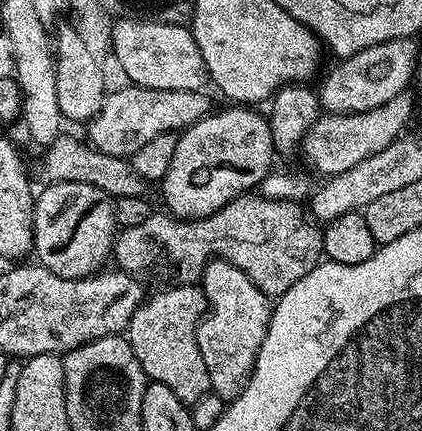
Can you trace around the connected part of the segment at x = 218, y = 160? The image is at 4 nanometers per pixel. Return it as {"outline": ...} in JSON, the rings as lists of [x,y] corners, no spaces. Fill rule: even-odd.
{"outline":[[[253,106],[225,107],[229,108],[223,109],[222,112],[214,111],[204,116],[197,124],[184,129],[177,139],[171,166],[167,166],[167,174],[159,181],[161,196],[167,206],[165,208],[175,217],[195,220],[215,214],[241,193],[248,193],[260,185],[261,179],[268,176],[274,167],[275,149],[268,119],[262,113],[260,116],[258,109]]]}

